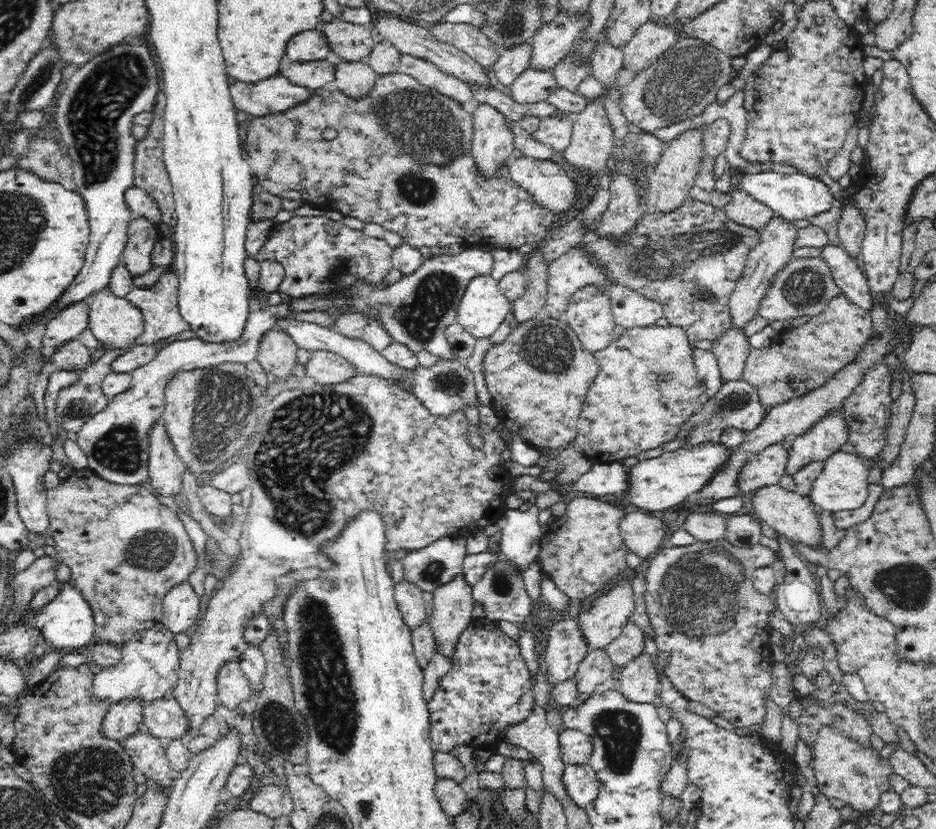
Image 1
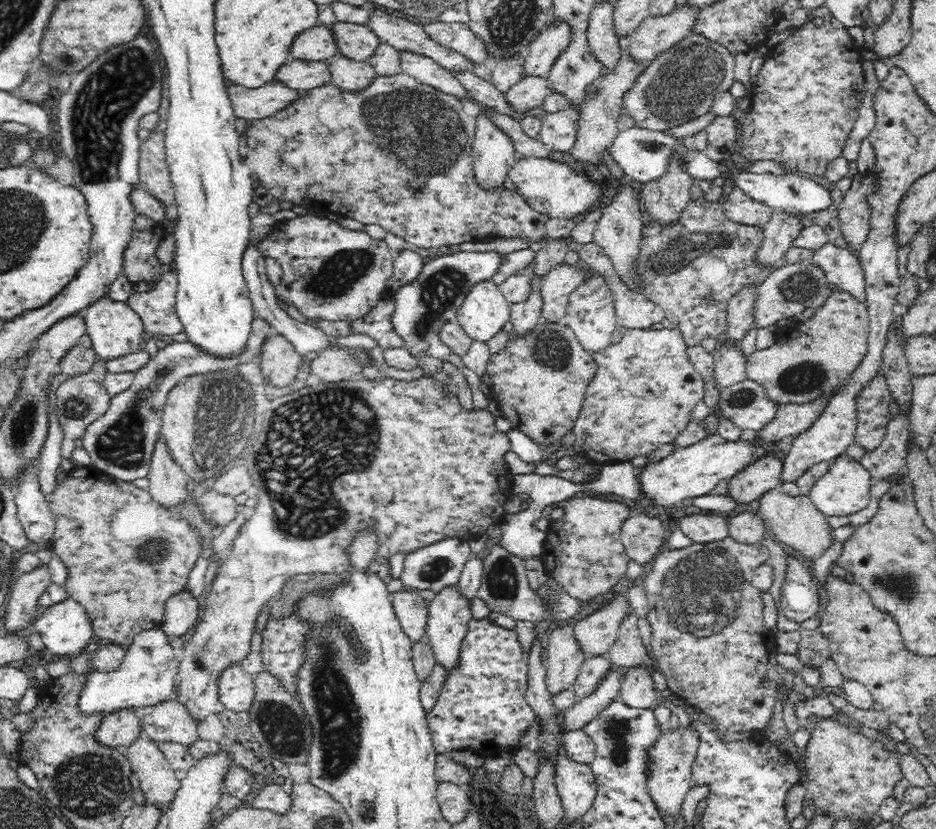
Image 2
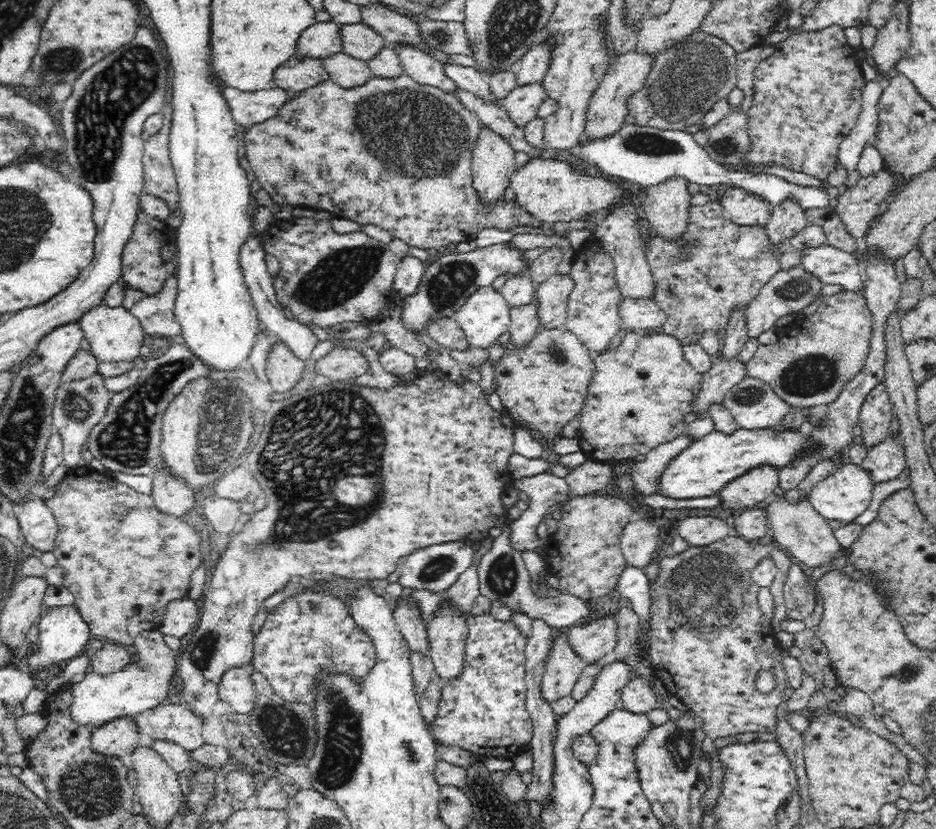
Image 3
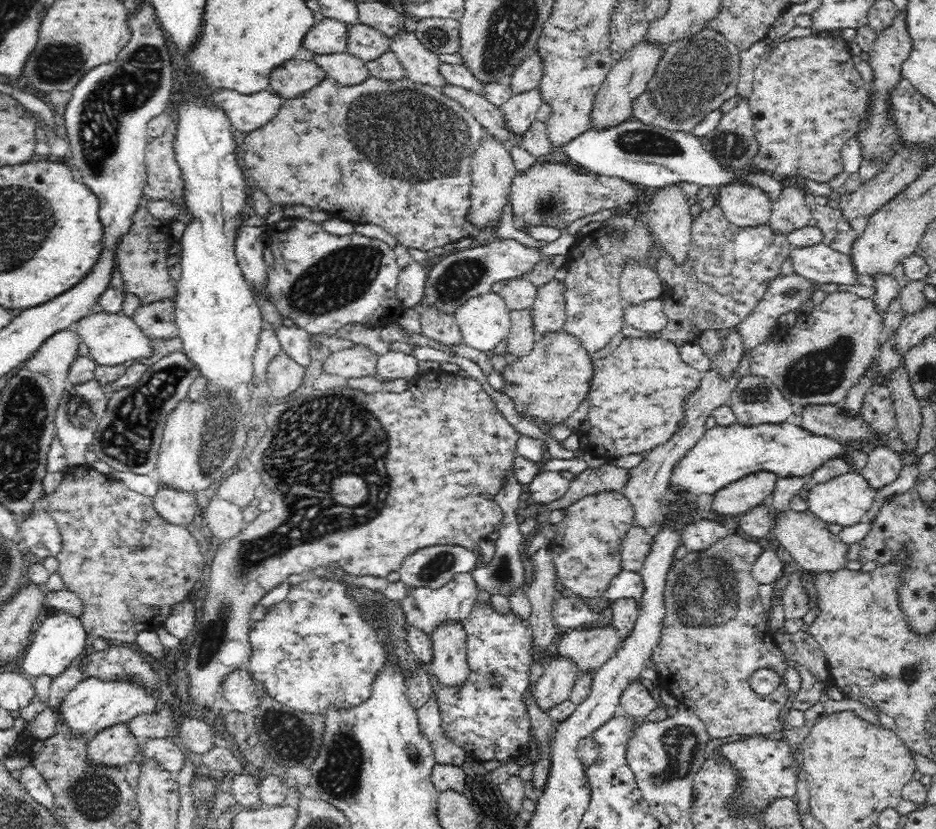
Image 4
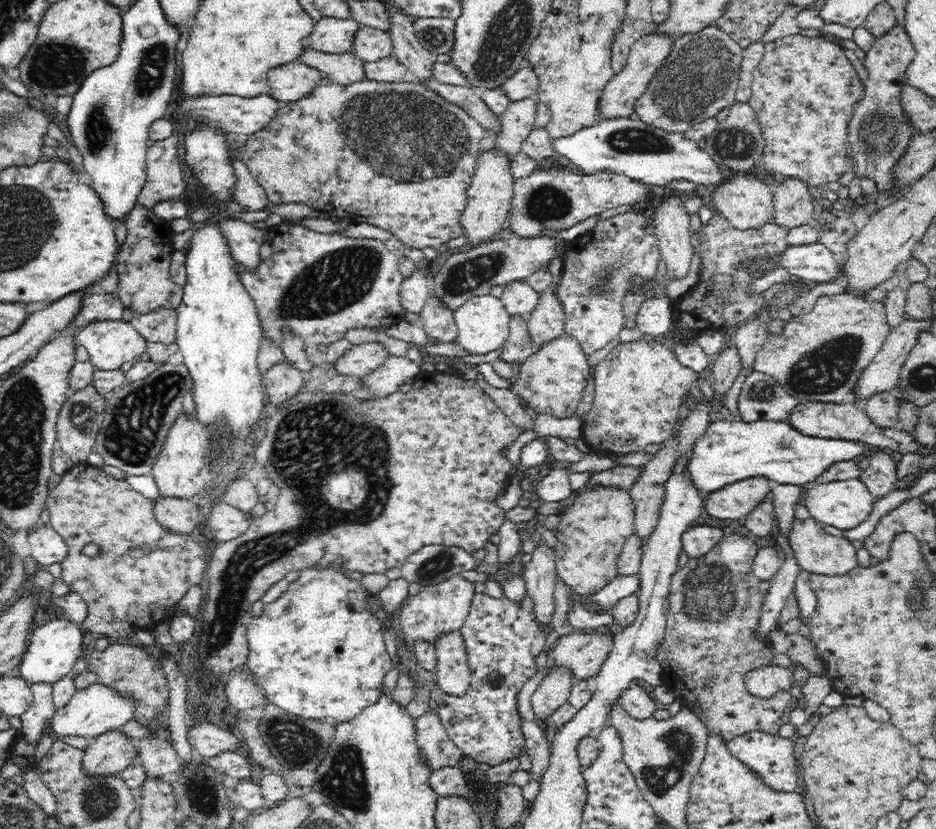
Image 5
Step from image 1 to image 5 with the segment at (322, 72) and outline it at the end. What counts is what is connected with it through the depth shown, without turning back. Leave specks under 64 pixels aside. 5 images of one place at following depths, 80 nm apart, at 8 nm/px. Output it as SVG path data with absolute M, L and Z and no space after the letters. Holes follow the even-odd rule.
M298 59L274 67L268 73L271 95L286 103L304 98L323 77L321 70Z

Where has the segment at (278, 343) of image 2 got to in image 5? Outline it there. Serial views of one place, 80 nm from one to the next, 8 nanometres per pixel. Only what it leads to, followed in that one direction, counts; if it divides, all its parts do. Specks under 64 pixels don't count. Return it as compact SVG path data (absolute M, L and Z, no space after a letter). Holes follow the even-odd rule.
M287 359L274 362L262 378L265 396L274 405L290 399L304 384L301 370Z

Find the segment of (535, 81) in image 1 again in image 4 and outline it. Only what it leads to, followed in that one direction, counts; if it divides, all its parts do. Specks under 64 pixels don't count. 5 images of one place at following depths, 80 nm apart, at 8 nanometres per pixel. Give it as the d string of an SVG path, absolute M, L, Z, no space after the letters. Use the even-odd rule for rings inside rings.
M530 88L524 92L513 92L512 96L501 104L508 126L518 134L524 134L536 119L536 113L543 103L539 88Z

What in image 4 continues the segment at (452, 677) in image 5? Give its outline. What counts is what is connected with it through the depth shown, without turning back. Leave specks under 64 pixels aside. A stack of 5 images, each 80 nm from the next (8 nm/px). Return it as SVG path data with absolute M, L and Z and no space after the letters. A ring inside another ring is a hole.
M442 620L429 632L432 645L432 672L444 686L467 678L467 630L462 620Z

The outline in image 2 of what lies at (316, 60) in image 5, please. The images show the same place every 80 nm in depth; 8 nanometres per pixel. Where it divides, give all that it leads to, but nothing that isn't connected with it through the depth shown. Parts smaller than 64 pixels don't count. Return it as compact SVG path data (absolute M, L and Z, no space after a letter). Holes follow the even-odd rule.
M342 56L330 63L329 69L332 84L348 93L361 93L378 76L367 60L358 62Z

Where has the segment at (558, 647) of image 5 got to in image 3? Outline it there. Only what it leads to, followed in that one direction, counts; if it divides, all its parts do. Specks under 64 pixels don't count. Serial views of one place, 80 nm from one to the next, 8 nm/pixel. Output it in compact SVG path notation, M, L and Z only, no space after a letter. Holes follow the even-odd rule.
M617 612L600 616L581 626L567 628L569 641L585 663L599 661L611 653L617 643Z

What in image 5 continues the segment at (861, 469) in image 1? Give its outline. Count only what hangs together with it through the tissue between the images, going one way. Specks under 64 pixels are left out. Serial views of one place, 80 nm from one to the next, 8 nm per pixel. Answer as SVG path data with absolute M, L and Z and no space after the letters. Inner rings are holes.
M856 477L808 485L801 502L808 508L810 516L824 525L829 524L843 531L864 522L871 515L874 503L877 500L878 496L874 496L866 483Z

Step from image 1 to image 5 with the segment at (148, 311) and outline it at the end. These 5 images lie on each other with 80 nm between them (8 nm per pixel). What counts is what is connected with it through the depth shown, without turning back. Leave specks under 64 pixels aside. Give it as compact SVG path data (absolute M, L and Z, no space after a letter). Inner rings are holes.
M160 306L155 310L134 314L130 323L150 342L169 344L177 337L177 310Z

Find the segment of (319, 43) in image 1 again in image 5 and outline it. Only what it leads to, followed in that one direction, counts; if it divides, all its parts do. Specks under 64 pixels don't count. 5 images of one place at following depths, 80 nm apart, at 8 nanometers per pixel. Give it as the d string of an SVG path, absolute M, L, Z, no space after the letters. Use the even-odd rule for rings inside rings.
M323 16L315 22L308 36L310 41L308 48L330 54L350 52L352 36L356 34L359 26L354 18L342 20Z

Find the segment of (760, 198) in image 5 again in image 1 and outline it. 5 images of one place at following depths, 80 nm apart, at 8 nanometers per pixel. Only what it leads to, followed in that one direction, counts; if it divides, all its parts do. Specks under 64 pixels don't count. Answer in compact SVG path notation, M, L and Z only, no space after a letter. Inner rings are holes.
M741 188L732 193L730 204L724 210L731 222L756 230L762 229L776 216L770 207Z

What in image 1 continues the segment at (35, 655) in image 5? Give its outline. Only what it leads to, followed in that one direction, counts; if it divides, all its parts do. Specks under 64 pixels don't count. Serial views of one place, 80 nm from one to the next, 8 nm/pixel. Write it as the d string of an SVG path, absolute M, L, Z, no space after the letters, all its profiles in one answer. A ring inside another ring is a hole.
M70 579L62 580L62 582L56 580L52 587L56 587L56 594L36 614L34 625L42 630L48 642L65 652L75 651L82 645L91 645L96 642L93 608L86 600L83 590Z

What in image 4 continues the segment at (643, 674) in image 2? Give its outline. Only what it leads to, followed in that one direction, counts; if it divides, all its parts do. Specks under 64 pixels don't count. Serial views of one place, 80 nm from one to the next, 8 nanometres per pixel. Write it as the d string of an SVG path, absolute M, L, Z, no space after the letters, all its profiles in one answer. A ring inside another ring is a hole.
M633 681L623 692L620 698L620 710L644 718L648 712L652 712L658 706L656 700L650 694L651 686L644 681Z

